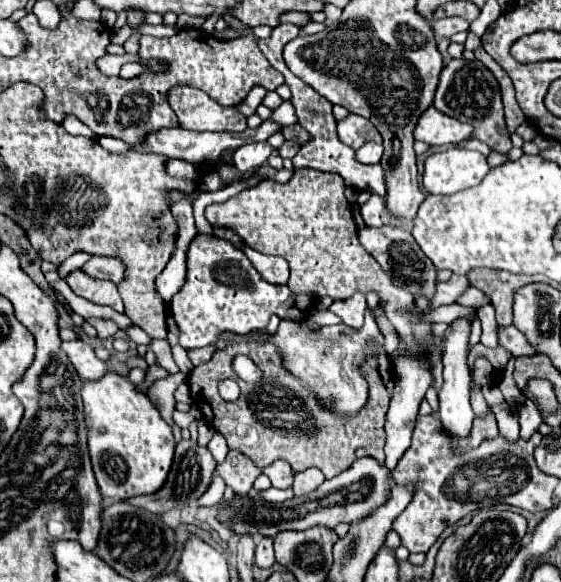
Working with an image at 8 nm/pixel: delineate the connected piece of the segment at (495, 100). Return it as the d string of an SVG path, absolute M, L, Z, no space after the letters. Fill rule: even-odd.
M452 59L440 73L440 83L434 95L434 107L458 121L466 121L474 127L470 139L478 139L486 143L492 151L506 155L512 149L510 133L504 123L504 109L500 99L500 87L488 67L480 61L466 61L466 59Z

